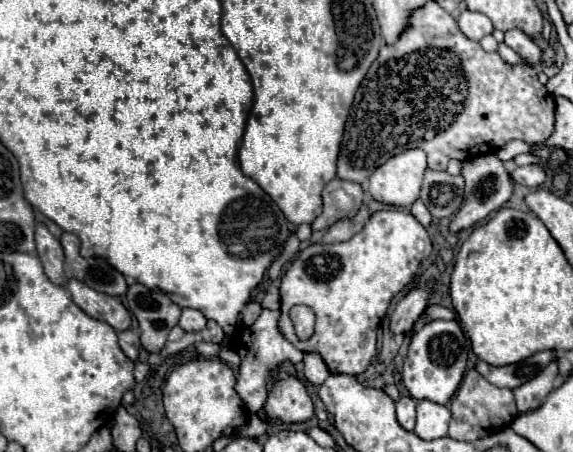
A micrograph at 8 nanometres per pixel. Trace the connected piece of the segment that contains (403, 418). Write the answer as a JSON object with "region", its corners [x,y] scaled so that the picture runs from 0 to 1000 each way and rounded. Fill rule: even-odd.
{"region":[[[702,878],[691,892],[691,923],[695,923],[695,936],[709,954],[723,949],[723,936],[726,936],[726,892],[723,892],[719,878]]]}

